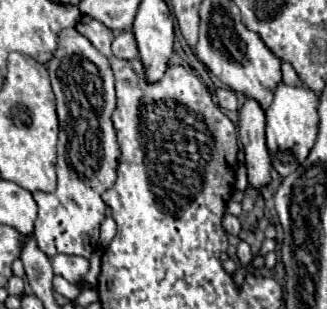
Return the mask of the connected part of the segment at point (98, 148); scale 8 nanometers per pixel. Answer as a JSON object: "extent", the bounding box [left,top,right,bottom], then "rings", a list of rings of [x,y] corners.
{"extent":[33,29,121,257],"rings":[[[65,29],[59,35],[59,47],[47,63],[53,93],[57,99],[57,117],[59,117],[59,145],[57,145],[57,189],[53,193],[35,191],[33,199],[39,205],[39,217],[35,221],[35,239],[41,251],[47,257],[57,253],[91,257],[99,247],[99,225],[105,219],[105,203],[101,193],[113,187],[117,179],[117,165],[121,149],[117,143],[115,127],[111,115],[115,111],[115,77],[109,67],[109,61],[91,45],[91,41],[75,29]]]}

